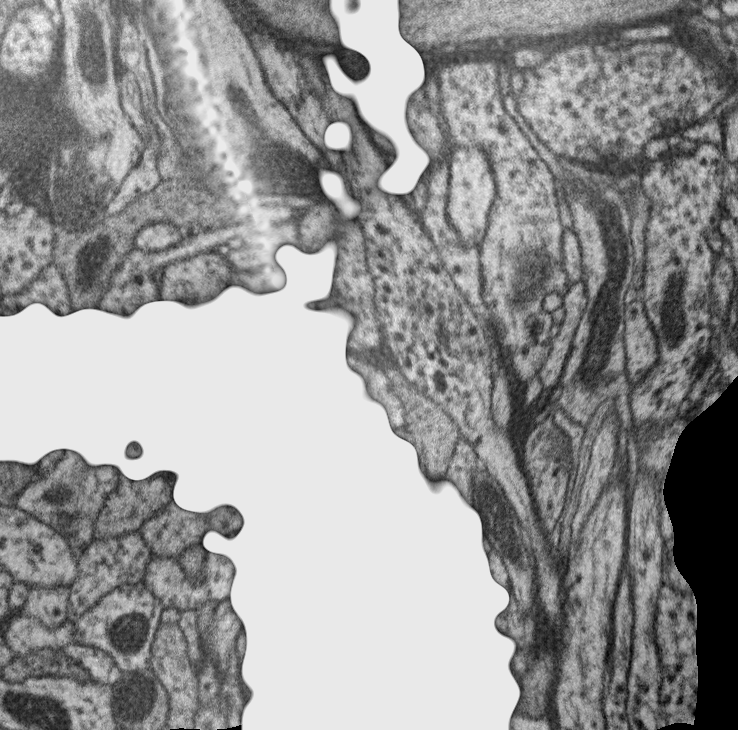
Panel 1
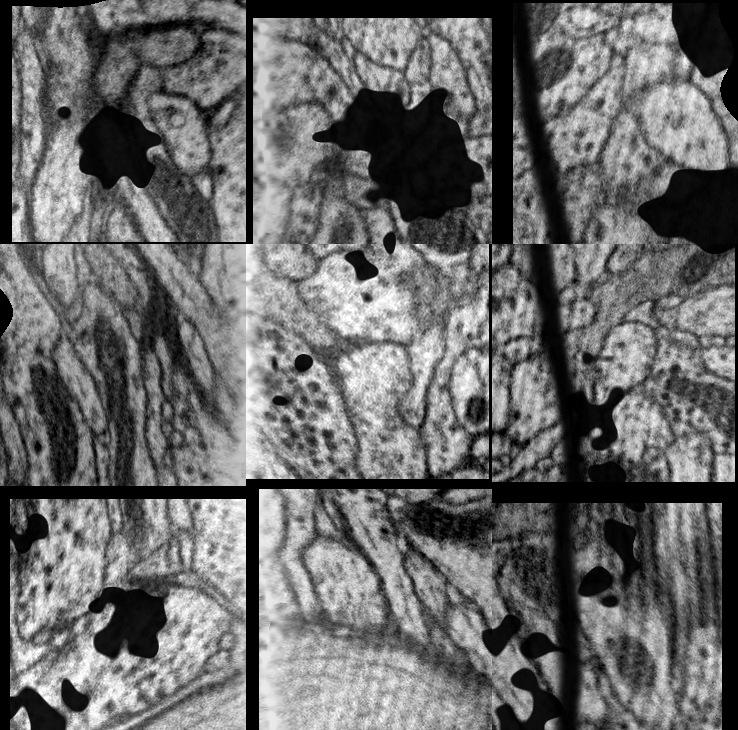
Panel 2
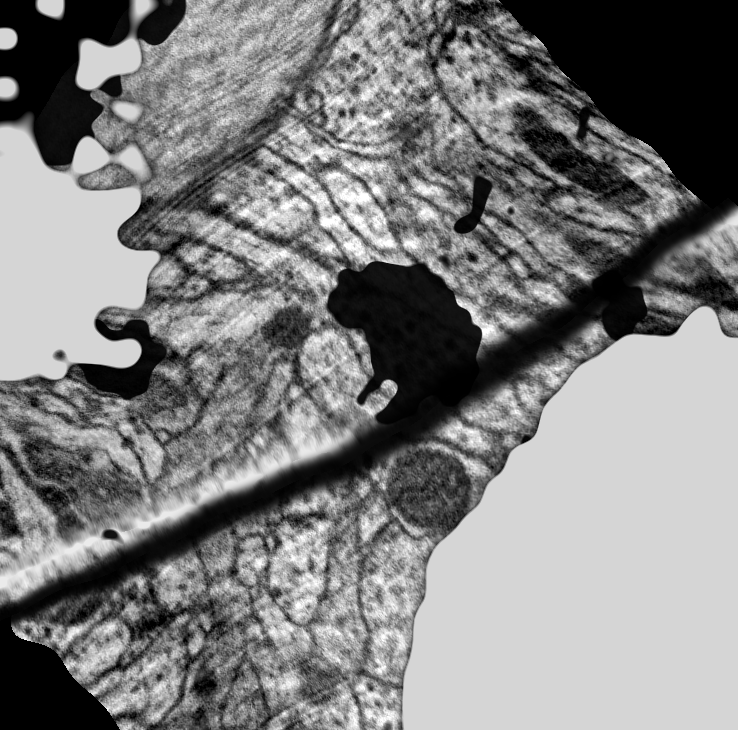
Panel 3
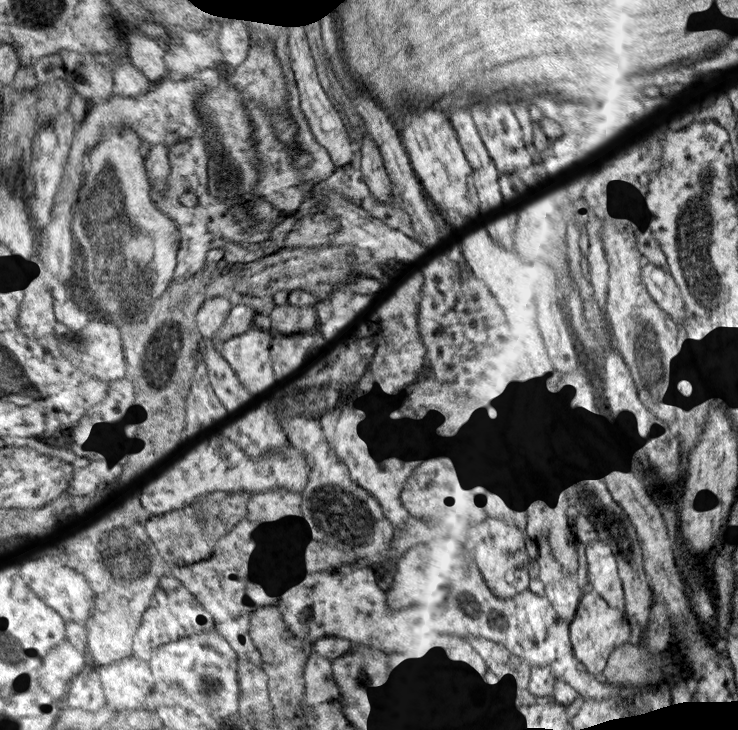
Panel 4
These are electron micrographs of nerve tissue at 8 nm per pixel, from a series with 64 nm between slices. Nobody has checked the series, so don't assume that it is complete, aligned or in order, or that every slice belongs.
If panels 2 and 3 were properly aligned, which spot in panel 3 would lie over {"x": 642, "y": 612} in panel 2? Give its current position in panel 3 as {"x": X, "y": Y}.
{"x": 38, "y": 460}

